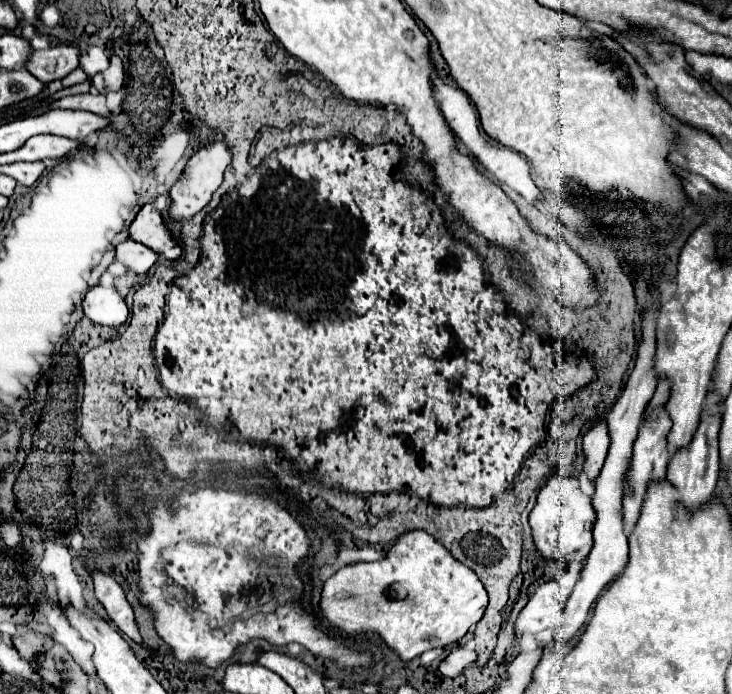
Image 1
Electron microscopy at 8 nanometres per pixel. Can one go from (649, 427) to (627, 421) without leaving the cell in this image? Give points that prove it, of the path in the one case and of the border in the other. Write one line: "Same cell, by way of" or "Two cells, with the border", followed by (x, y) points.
Two cells, with the border (626, 474), (632, 459), (634, 442), (638, 435), (638, 426), (643, 420), (642, 416), (646, 404), (654, 395), (660, 380)

